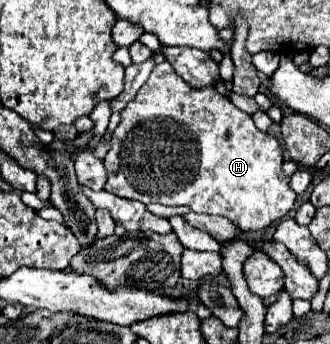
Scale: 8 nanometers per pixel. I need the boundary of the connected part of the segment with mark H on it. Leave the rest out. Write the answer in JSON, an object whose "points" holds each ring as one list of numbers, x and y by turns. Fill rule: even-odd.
{"points":[[168,61,156,65,142,85,138,95,122,109,120,125,112,133,112,147,106,153,104,165,108,171,106,191,136,199,144,205,188,205,194,213,222,215,242,227,254,231,282,219,296,201,296,193,288,187,288,177,282,173,282,149,278,141,256,129,252,117,240,111,232,101,214,87,194,89,178,77]]}

